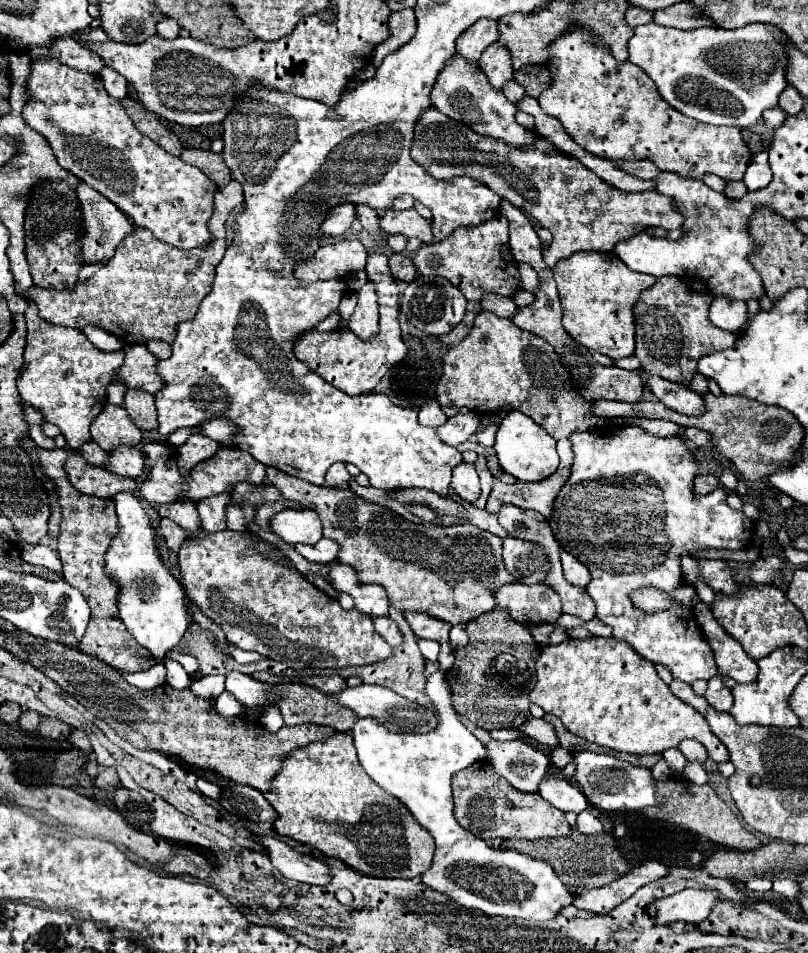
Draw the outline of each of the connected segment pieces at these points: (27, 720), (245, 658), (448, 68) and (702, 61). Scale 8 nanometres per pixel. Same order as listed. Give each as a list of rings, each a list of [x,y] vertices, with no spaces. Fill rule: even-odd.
[[[23,711],[21,717],[19,717],[19,725],[21,725],[21,729],[23,729],[23,731],[29,731],[29,733],[37,731],[39,723],[41,723],[41,715],[35,713],[35,711]]]
[[[229,645],[229,651],[231,655],[239,661],[239,663],[249,663],[249,661],[261,661],[261,659],[267,659],[267,657],[261,657],[259,653],[251,653],[251,651],[241,651],[239,647],[235,649],[233,645]]]
[[[455,53],[451,59],[447,59],[441,73],[437,75],[435,85],[431,89],[431,103],[443,115],[469,125],[479,135],[503,139],[505,143],[511,143],[517,147],[533,143],[537,139],[531,131],[517,125],[517,121],[515,121],[517,107],[513,103],[509,103],[507,97],[499,89],[491,87],[489,79],[487,79],[485,71],[479,67],[479,63],[471,63],[471,61],[463,59],[459,53]]]
[[[655,23],[635,27],[635,35],[629,41],[629,61],[641,67],[657,85],[659,95],[683,115],[709,123],[709,125],[737,125],[737,127],[753,127],[761,121],[761,113],[769,107],[777,105],[781,91],[787,87],[785,81],[785,51],[783,51],[783,31],[775,25],[747,25],[739,29],[721,29],[721,27],[705,27],[679,31],[661,27]],[[711,101],[719,101],[719,109],[711,107]]]

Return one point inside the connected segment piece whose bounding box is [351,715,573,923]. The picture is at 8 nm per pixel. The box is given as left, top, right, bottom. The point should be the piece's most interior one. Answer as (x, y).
(417, 769)

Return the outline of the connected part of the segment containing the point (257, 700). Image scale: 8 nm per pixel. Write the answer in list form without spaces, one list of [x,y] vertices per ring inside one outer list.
[[[227,673],[227,683],[225,689],[229,693],[233,693],[237,697],[237,701],[245,707],[245,709],[255,709],[261,707],[265,703],[277,703],[281,701],[281,693],[277,691],[275,685],[263,683],[253,679],[251,675],[243,675],[243,673]]]

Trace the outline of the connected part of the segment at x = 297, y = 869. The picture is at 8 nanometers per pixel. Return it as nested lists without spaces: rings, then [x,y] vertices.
[[[255,835],[255,839],[265,847],[265,853],[269,855],[271,863],[293,881],[311,883],[311,885],[327,885],[331,881],[331,869],[321,863],[319,859],[307,857],[279,841],[277,837],[269,835]]]

